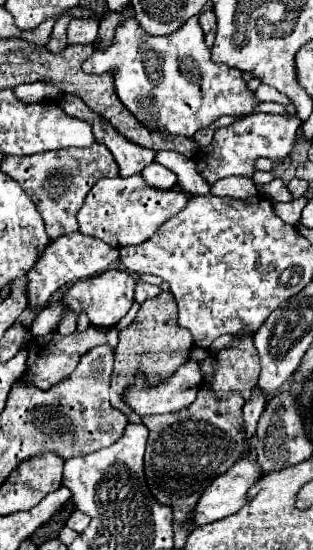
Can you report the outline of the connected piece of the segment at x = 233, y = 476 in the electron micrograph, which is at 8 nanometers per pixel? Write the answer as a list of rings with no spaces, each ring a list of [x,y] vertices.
[[[246,457],[234,463],[232,469],[206,487],[196,507],[190,511],[188,521],[194,527],[200,527],[236,513],[244,505],[248,487],[252,487],[256,479],[260,479],[260,465],[256,461]]]

